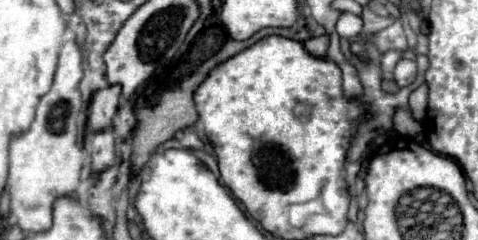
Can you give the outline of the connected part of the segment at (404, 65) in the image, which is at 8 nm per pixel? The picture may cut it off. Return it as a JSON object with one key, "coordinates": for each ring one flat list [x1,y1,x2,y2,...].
{"coordinates":[[400,60,396,64,396,70,394,70,394,80,400,88,404,86,410,86,414,80,416,80,416,62,414,60]]}

